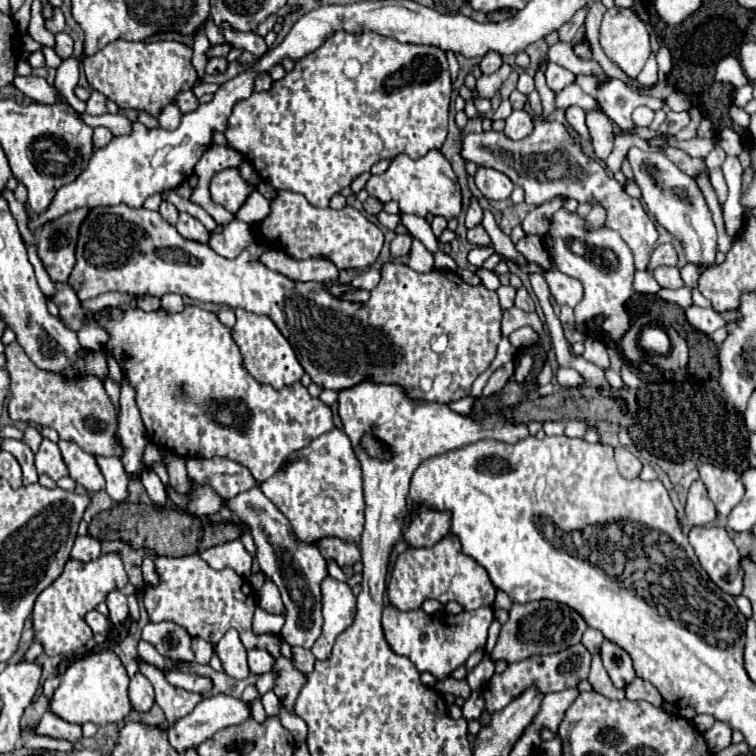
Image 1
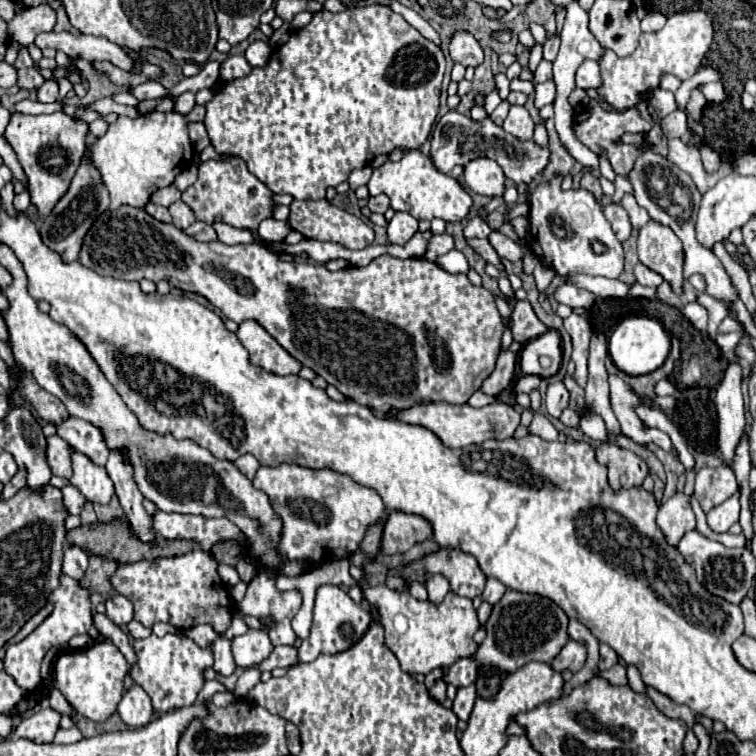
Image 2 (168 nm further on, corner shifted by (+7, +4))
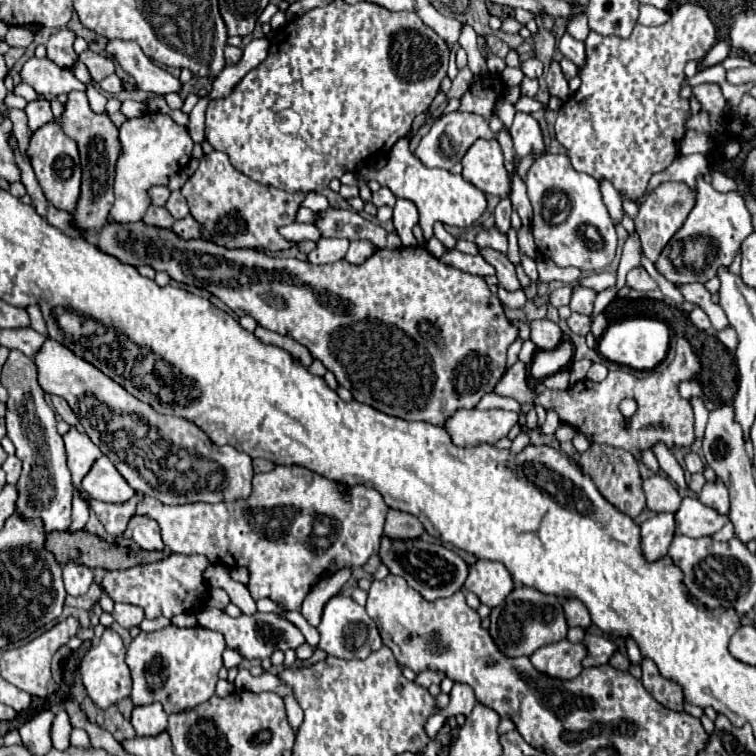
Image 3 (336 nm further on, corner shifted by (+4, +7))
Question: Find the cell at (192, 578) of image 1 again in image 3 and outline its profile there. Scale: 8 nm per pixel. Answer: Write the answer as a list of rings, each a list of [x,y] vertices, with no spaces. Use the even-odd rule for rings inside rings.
[[[169,555],[161,561],[149,565],[137,565],[123,571],[107,571],[103,577],[103,587],[113,601],[131,603],[145,611],[147,619],[157,617],[173,617],[179,613],[197,613],[203,609],[207,599],[207,585],[203,579],[203,571],[209,561],[201,555]]]

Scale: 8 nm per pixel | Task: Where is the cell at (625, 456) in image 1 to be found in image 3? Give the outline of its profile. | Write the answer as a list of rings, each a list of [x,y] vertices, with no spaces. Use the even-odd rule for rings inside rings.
[[[593,443],[577,461],[579,469],[593,477],[599,493],[613,505],[617,507],[621,513],[629,515],[629,517],[637,517],[643,509],[645,509],[645,495],[641,489],[641,475],[637,471],[637,461],[631,453],[623,451],[623,449],[615,449],[609,445],[597,445]]]

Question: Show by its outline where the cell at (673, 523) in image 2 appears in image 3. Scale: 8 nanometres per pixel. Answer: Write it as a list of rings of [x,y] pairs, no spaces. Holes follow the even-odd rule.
[[[659,513],[641,525],[641,551],[645,561],[657,561],[667,555],[675,533],[673,513]]]

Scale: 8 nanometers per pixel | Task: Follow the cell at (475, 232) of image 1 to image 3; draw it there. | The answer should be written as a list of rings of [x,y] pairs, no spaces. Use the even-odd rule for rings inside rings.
[[[481,249],[483,257],[495,267],[497,271],[497,279],[499,279],[499,287],[507,289],[507,291],[517,291],[521,289],[519,285],[519,279],[515,275],[515,265],[507,259],[505,253],[497,253],[493,249]]]

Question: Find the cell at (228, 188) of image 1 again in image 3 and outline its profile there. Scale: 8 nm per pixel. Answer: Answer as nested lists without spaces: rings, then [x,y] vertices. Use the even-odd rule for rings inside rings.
[[[213,151],[205,155],[199,169],[181,187],[181,195],[187,199],[189,215],[201,225],[203,241],[213,241],[227,249],[263,249],[275,253],[297,247],[295,241],[287,241],[279,233],[279,227],[295,221],[305,193],[285,193],[245,177],[231,165],[227,153]]]

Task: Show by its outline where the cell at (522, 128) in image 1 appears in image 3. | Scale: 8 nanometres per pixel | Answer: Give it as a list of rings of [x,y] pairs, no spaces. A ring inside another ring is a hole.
[[[517,113],[515,121],[511,125],[511,139],[513,139],[513,149],[519,159],[531,155],[531,153],[543,153],[543,137],[539,123],[527,115],[527,113]]]

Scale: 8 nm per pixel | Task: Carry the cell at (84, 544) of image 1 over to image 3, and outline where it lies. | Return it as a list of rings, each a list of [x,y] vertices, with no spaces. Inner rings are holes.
[[[67,563],[63,567],[63,585],[67,595],[71,597],[85,595],[91,583],[93,583],[93,571],[89,567],[75,565],[75,563]]]

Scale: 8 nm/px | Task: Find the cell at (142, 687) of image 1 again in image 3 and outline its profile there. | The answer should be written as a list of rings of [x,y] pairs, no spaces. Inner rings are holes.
[[[159,703],[147,707],[135,707],[131,715],[131,725],[139,737],[155,737],[167,729],[167,713]]]

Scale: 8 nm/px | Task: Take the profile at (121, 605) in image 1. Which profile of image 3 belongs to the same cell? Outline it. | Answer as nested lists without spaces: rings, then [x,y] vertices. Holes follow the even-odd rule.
[[[115,603],[113,617],[115,617],[115,621],[117,621],[121,627],[131,629],[131,627],[139,627],[145,615],[143,615],[143,609],[141,609],[141,607],[127,605],[127,603]]]

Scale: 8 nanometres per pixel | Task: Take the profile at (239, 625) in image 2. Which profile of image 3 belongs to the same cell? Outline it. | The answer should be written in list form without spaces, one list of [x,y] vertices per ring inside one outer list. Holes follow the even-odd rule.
[[[167,625],[161,631],[145,633],[141,631],[127,647],[127,665],[133,675],[133,705],[163,705],[165,713],[183,713],[199,703],[205,703],[215,695],[215,685],[219,681],[217,673],[223,667],[221,653],[225,651],[225,637],[219,631],[205,627],[179,629]]]

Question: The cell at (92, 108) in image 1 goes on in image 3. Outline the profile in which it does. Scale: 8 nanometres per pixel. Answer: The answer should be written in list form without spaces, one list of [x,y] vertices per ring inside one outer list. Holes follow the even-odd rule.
[[[31,57],[23,63],[19,75],[23,83],[31,85],[43,97],[57,97],[63,93],[71,93],[75,89],[85,91],[85,85],[69,69],[61,69],[49,59]]]

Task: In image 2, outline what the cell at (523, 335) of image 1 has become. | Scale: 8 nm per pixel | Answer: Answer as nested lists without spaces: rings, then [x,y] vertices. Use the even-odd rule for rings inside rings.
[[[518,300],[512,310],[512,336],[516,342],[526,344],[542,336],[548,328],[536,318],[528,300]]]

